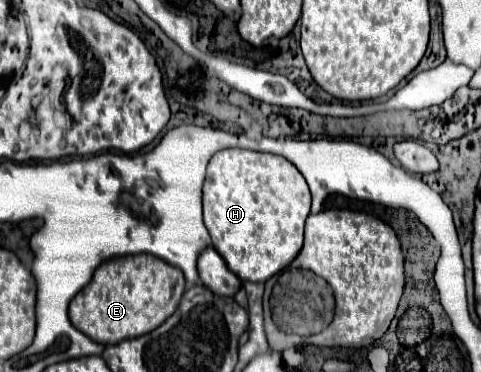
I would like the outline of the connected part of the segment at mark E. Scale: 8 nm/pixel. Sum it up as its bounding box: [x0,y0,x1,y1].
[70,254,186,344]

